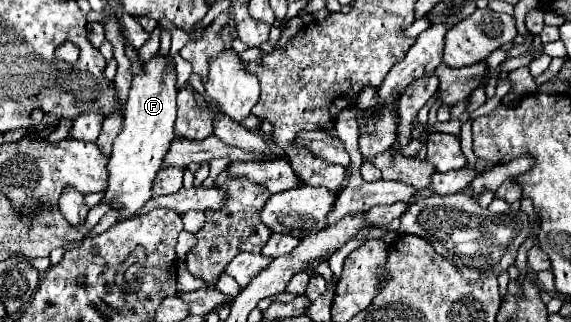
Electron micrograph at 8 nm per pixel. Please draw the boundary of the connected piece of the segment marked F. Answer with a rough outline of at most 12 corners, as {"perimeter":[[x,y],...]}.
{"perimeter":[[176,68],[132,78],[104,192],[120,220],[152,198],[174,138]]}

